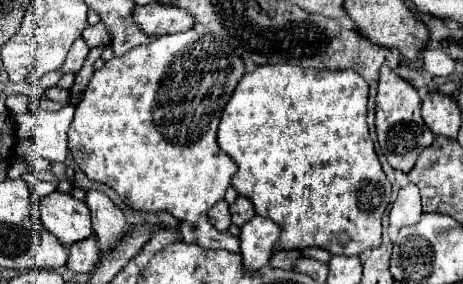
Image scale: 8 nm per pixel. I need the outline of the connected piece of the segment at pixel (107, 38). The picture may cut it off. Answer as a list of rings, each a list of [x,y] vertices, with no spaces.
[[[99,23],[99,25],[95,25],[95,27],[87,27],[87,29],[83,31],[83,39],[85,39],[85,43],[87,43],[89,47],[111,43],[111,35],[107,33],[107,29],[105,29],[103,23]]]

